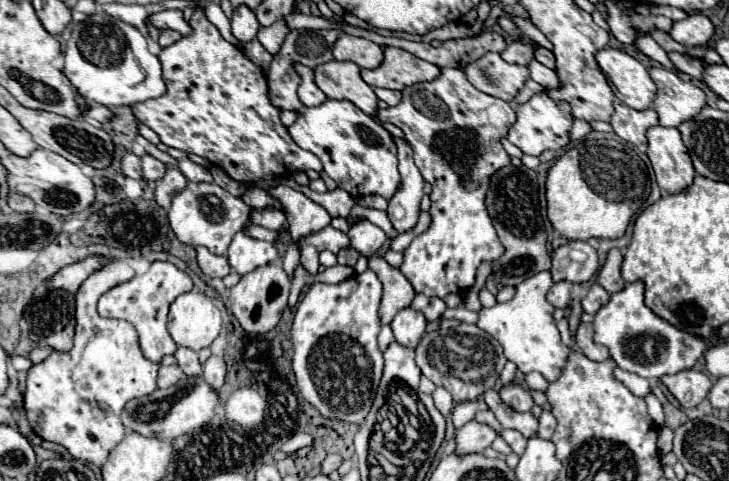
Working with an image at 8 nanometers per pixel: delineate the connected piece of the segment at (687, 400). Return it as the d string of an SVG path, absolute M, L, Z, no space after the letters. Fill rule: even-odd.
M695 369L679 371L675 375L665 375L661 377L661 381L667 385L667 389L677 397L677 401L685 409L699 405L711 389L711 379Z

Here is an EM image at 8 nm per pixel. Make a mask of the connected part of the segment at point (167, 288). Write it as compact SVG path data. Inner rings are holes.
M153 261L151 269L143 275L137 275L125 283L119 283L111 287L101 299L99 299L99 315L101 317L113 317L113 319L123 319L131 323L137 333L139 333L139 345L141 351L147 359L153 363L161 363L165 355L173 355L177 351L175 341L167 333L167 311L169 305L181 295L191 291L193 283L191 277L183 271L179 271L173 263L163 263L163 261Z

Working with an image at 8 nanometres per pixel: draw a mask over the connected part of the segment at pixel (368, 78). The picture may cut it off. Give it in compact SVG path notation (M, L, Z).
M385 47L385 59L377 69L361 71L367 85L385 89L403 89L419 81L431 81L437 75L439 67L397 47Z

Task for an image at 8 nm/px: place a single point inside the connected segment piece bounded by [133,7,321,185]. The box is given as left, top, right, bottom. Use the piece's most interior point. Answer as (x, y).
(216, 106)

